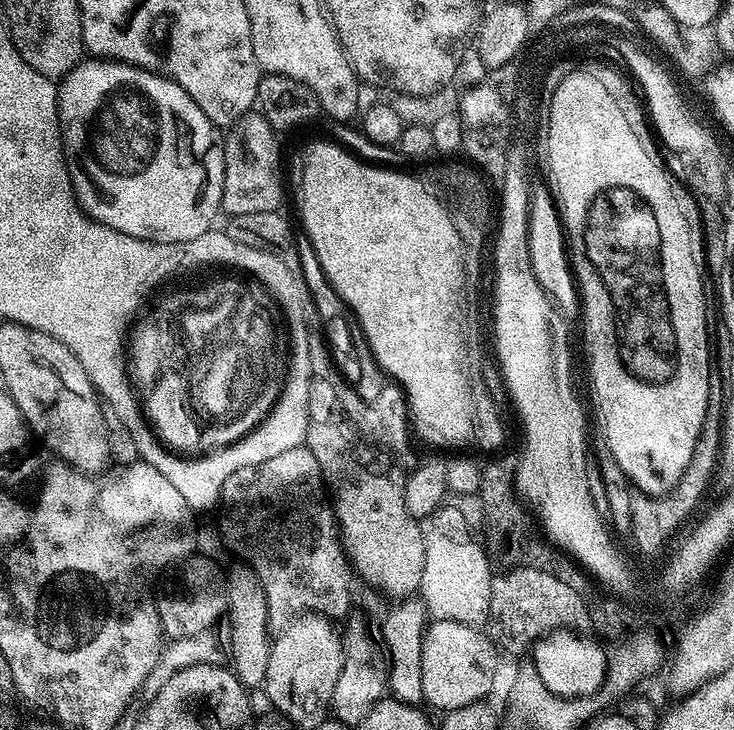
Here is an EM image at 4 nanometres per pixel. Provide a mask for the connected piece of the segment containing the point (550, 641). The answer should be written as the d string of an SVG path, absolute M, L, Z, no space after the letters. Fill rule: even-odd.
M555 629L544 634L533 643L532 666L552 693L569 698L590 698L605 685L607 679L607 651L586 634L573 629ZM548 650L553 650L555 656Z

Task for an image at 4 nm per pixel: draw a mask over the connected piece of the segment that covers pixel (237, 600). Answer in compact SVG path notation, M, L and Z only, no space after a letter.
M236 562L232 569L227 569L224 585L228 595L226 620L229 620L232 626L230 652L231 655L232 652L236 655L236 662L231 664L230 668L231 671L235 672L245 689L256 690L263 685L266 678L266 666L272 649L266 590L262 590L262 582L258 582L258 574L254 574L252 567L243 562Z

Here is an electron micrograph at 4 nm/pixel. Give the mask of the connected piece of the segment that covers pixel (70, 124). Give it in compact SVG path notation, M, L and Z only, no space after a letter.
M113 58L87 59L81 59L65 73L55 93L56 117L60 120L60 146L64 149L64 165L68 168L68 178L72 183L76 203L97 224L105 224L127 236L153 240L159 244L181 244L209 231L213 227L212 219L215 218L216 212L221 211L220 203L224 193L224 142L221 129L213 124L210 118L206 118L198 102L194 102L190 94L186 94L186 90L168 76Z

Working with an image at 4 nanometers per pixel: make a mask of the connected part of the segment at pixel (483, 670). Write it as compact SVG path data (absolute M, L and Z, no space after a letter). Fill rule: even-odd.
M432 620L424 629L424 641L422 642L422 690L424 700L440 708L441 713L450 710L458 710L458 706L470 706L470 702L478 702L494 686L498 669L496 669L497 645L487 631L479 627L463 624L462 622L450 622L449 620Z

